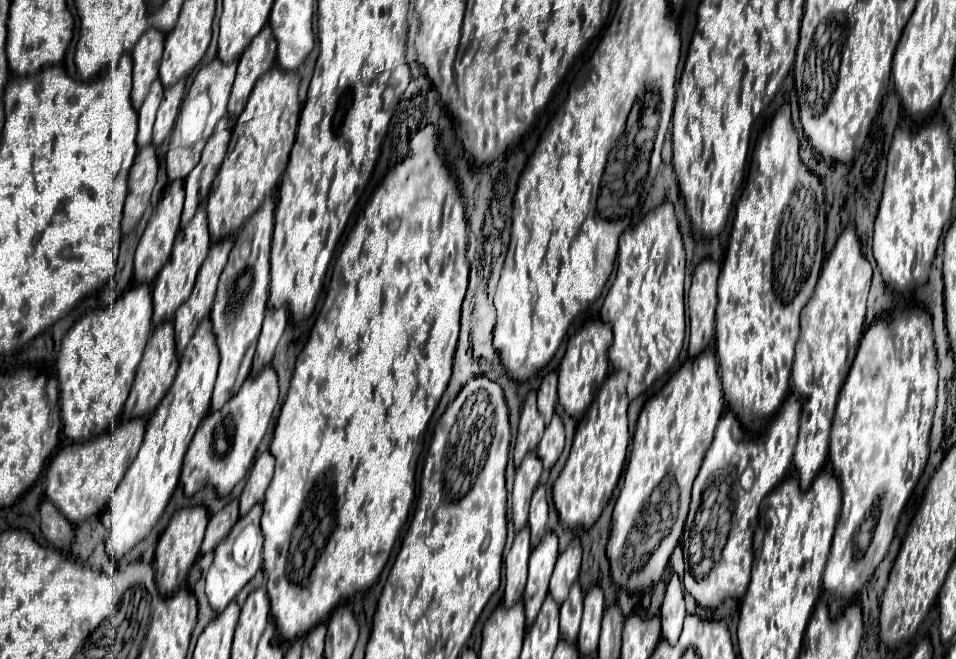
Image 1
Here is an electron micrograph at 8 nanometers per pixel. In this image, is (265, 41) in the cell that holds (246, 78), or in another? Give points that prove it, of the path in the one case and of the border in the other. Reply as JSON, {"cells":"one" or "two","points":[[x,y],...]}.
{"cells":"one","points":[[250,77]]}

